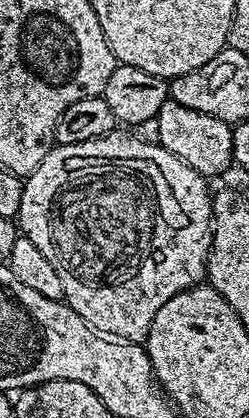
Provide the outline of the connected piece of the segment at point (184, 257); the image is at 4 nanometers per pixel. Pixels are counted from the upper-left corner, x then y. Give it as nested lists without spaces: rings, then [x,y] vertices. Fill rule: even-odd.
[[[114,132],[96,138],[95,140],[87,140],[83,144],[67,144],[66,146],[54,145],[49,155],[43,160],[43,164],[39,164],[39,168],[35,168],[35,172],[24,179],[21,187],[21,207],[17,213],[19,219],[19,230],[24,237],[31,240],[31,244],[35,244],[35,248],[39,248],[39,252],[43,252],[43,256],[47,256],[47,260],[51,260],[51,265],[55,268],[55,272],[59,272],[59,280],[63,280],[63,292],[65,293],[64,301],[73,309],[76,314],[83,316],[83,320],[87,325],[98,330],[100,334],[108,334],[114,338],[124,338],[126,342],[144,343],[149,336],[149,326],[155,320],[155,312],[159,312],[159,308],[163,308],[163,304],[167,304],[167,300],[171,300],[171,296],[175,296],[179,292],[189,290],[192,286],[204,283],[207,278],[207,267],[209,265],[209,249],[213,247],[213,194],[209,190],[210,183],[199,172],[195,172],[195,168],[191,168],[191,164],[183,164],[183,160],[179,160],[179,156],[175,156],[171,152],[167,152],[156,141],[146,140],[140,136],[134,136],[129,132]]]

